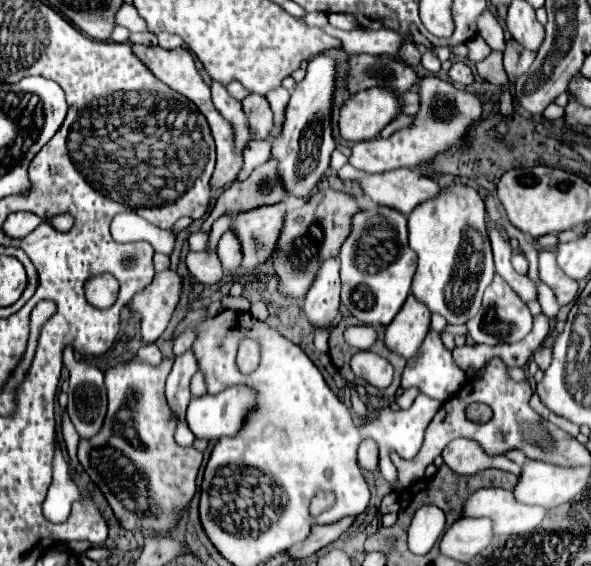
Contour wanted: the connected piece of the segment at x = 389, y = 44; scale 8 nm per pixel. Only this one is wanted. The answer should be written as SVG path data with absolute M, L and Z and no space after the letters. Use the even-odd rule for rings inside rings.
M328 26L326 32L340 38L342 48L348 54L372 54L372 56L388 54L388 56L396 56L396 52L400 48L398 44L402 42L402 38L396 32L390 32L390 30L368 32L364 28L354 28L350 32L344 32L344 30L336 30L336 28Z

